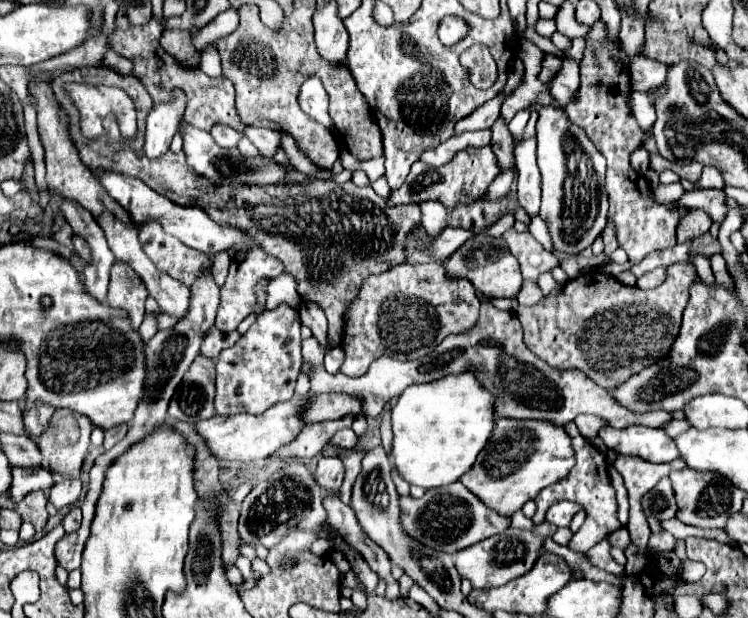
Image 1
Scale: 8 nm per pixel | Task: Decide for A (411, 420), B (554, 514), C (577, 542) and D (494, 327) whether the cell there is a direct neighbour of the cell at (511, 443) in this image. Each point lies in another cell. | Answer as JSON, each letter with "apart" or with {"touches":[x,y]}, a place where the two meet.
{"A":{"touches":[481,450]},"B":"apart","C":{"touches":[569,470]},"D":{"touches":[530,420]}}

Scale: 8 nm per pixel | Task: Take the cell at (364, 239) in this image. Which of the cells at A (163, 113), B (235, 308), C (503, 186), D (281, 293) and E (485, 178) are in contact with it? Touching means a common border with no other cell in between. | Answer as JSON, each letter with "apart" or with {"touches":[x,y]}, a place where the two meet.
{"A":{"touches":[144,132]},"B":{"touches":[274,256]},"C":"apart","D":{"touches":[295,281]},"E":{"touches":[401,203]}}

